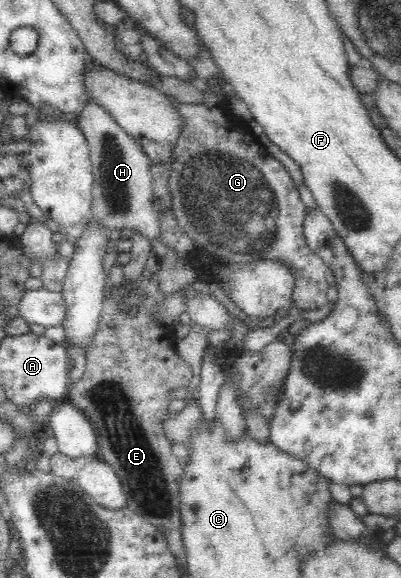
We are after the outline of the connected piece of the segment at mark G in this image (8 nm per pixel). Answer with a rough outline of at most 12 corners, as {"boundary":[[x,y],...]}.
{"boundary":[[226,79],[169,97],[168,187],[196,249],[293,270],[299,310],[329,307],[306,206]]}

